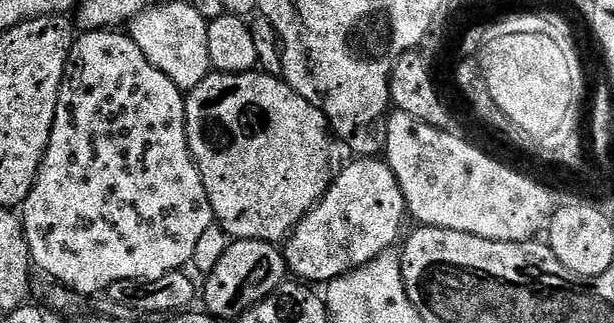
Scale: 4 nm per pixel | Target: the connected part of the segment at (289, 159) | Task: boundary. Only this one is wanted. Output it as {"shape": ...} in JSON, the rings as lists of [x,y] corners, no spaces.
{"shape":[[[260,69],[244,71],[238,75],[210,73],[206,76],[198,87],[194,87],[192,91],[185,95],[185,132],[189,138],[189,151],[193,155],[193,162],[197,164],[201,174],[201,180],[205,186],[207,197],[211,201],[211,209],[216,222],[234,240],[258,239],[261,242],[277,245],[288,239],[298,221],[324,197],[325,190],[343,166],[343,158],[341,159],[341,157],[344,150],[333,134],[326,115],[317,106],[311,105],[306,98],[295,92],[295,89],[291,89],[284,78],[267,74]]]}

